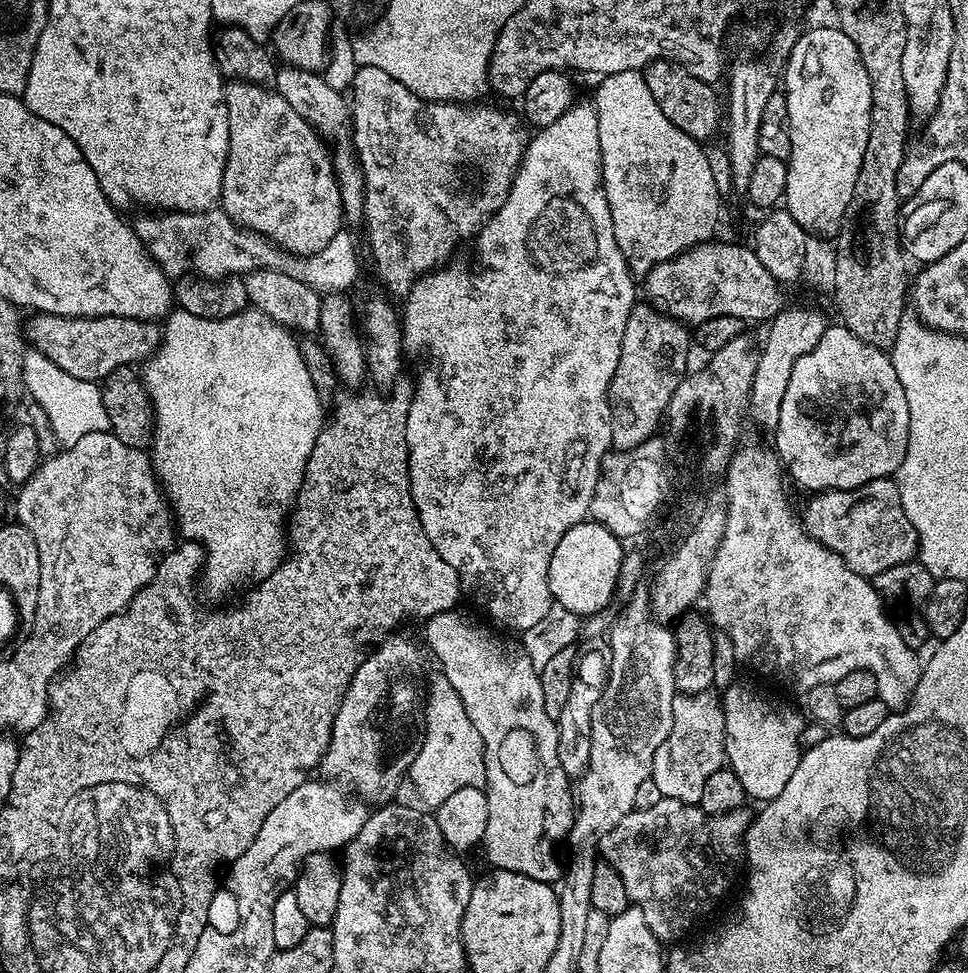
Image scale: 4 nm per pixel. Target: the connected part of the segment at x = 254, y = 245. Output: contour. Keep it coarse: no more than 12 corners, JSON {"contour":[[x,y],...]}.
{"contour":[[220,208],[144,214],[132,229],[172,280],[274,269],[320,294],[360,270],[344,228],[312,256],[239,228]]}

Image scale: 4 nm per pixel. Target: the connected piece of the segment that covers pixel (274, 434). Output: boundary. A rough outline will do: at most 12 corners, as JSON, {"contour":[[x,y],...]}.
{"contour":[[172,310],[143,361],[186,541],[280,556],[326,423],[255,310]]}

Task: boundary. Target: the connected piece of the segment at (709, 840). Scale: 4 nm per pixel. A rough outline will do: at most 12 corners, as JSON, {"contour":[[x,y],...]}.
{"contour":[[661,798],[606,837],[651,933],[675,943],[746,862],[754,819]]}

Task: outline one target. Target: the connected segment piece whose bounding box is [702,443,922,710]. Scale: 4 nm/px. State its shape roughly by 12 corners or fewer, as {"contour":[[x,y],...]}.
{"contour":[[771,447],[728,461],[706,616],[799,694],[920,681],[873,581],[809,536]]}

